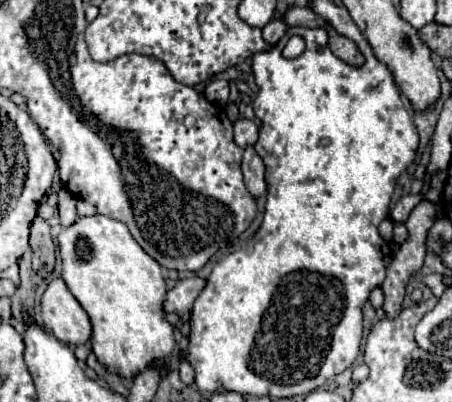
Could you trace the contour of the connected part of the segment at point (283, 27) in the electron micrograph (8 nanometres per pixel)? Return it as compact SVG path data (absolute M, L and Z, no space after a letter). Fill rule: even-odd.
M278 16L278 18L274 18L274 20L270 20L264 28L262 28L262 34L264 34L264 40L268 42L268 44L276 44L286 32L288 32L288 24L286 24L286 20L284 20L284 16Z

